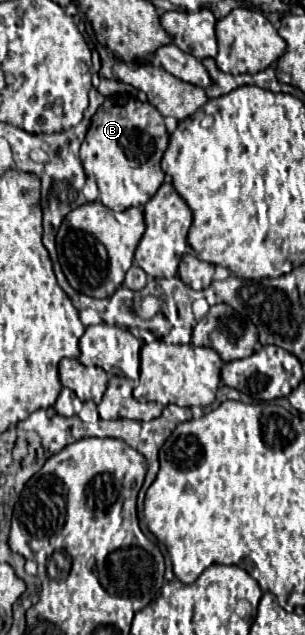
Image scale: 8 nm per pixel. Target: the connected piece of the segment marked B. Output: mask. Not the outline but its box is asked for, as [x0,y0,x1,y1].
[81,96,169,212]

